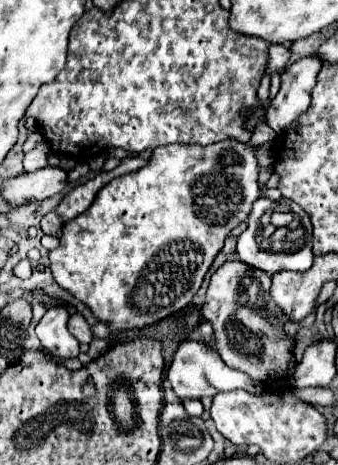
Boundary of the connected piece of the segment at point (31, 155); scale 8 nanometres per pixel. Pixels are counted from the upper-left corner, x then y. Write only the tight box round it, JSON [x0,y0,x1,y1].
[23,141,49,173]

